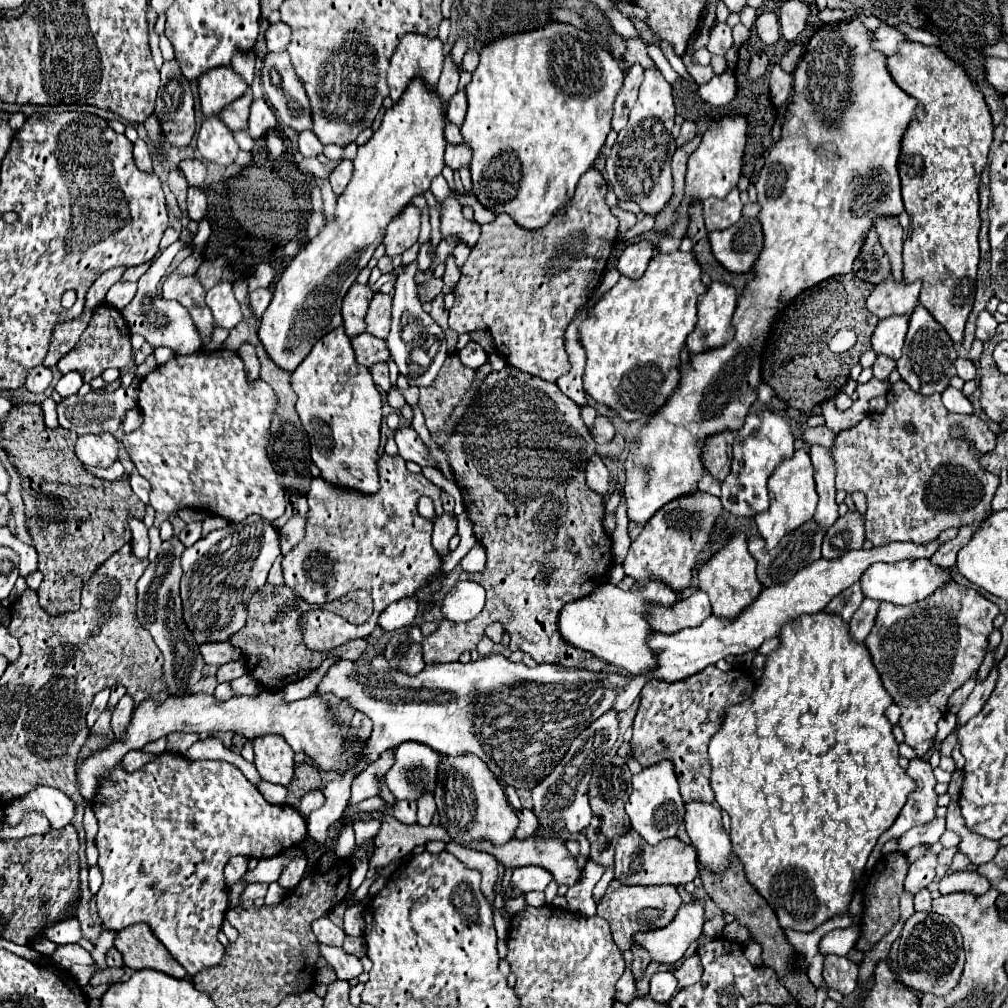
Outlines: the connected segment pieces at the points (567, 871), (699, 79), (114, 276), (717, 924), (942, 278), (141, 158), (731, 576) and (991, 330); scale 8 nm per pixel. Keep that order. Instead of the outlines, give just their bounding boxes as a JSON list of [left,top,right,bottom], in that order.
[[468,833,582,885],[682,53,714,85],[86,267,126,309],[704,913,726,939],[886,41,992,343],[134,139,152,173],[698,531,762,617],[976,309,998,341]]

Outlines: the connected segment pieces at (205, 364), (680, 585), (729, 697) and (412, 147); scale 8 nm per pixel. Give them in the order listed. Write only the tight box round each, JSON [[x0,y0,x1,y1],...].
[[122,349,286,523],[622,493,722,591],[630,665,754,801],[258,79,448,371]]

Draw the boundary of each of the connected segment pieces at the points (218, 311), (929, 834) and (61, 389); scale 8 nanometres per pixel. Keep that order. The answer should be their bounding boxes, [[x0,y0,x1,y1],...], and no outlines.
[[206,281,242,329],[898,817,946,853],[56,371,82,397]]

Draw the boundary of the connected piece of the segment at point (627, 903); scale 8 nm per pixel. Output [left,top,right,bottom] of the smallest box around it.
[598,881,682,952]

